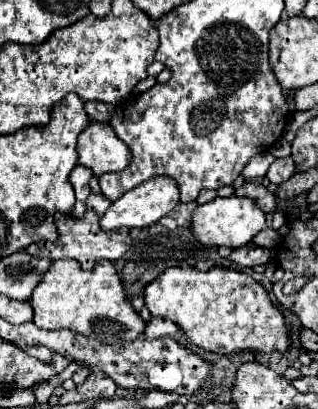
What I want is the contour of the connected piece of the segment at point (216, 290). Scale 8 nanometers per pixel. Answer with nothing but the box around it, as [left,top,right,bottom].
[144,267,288,355]

